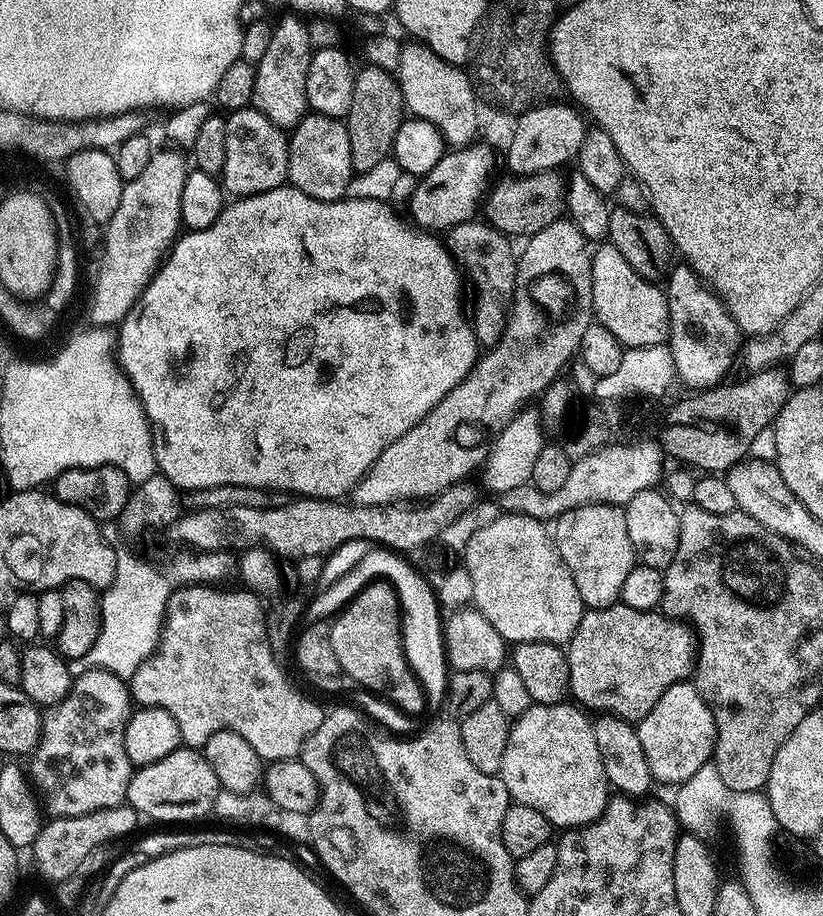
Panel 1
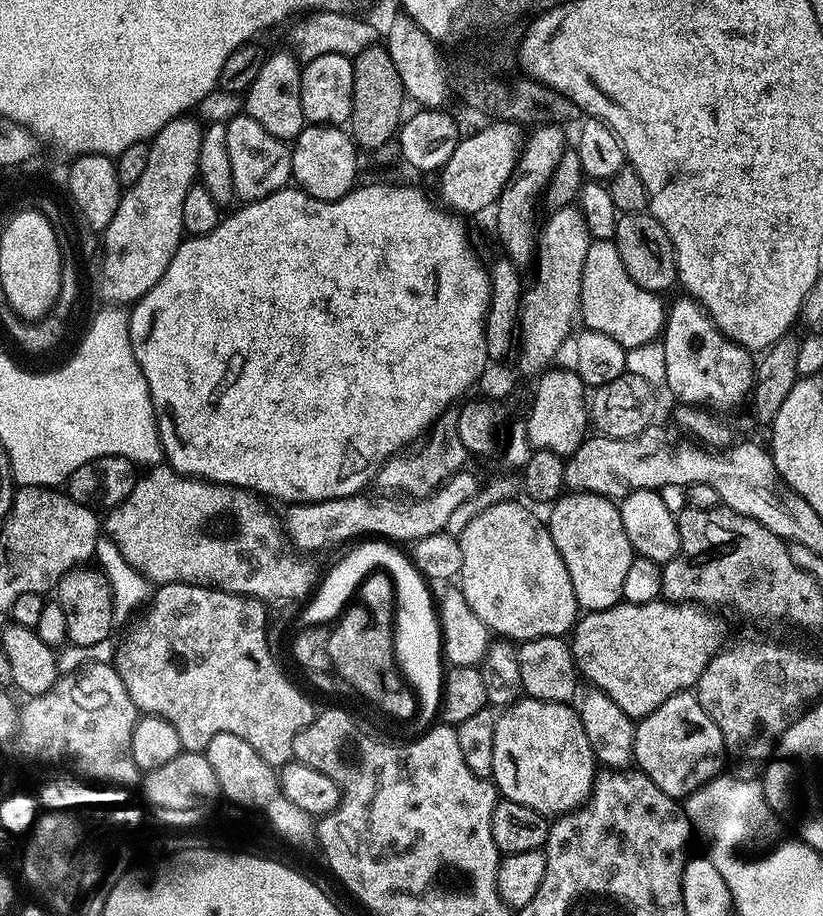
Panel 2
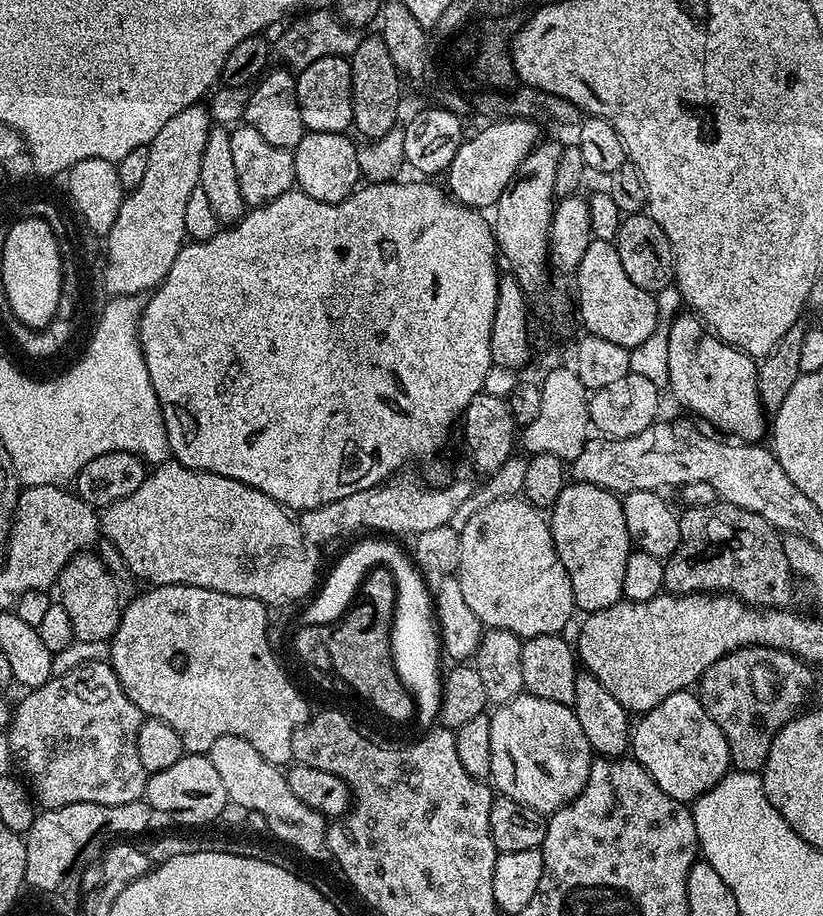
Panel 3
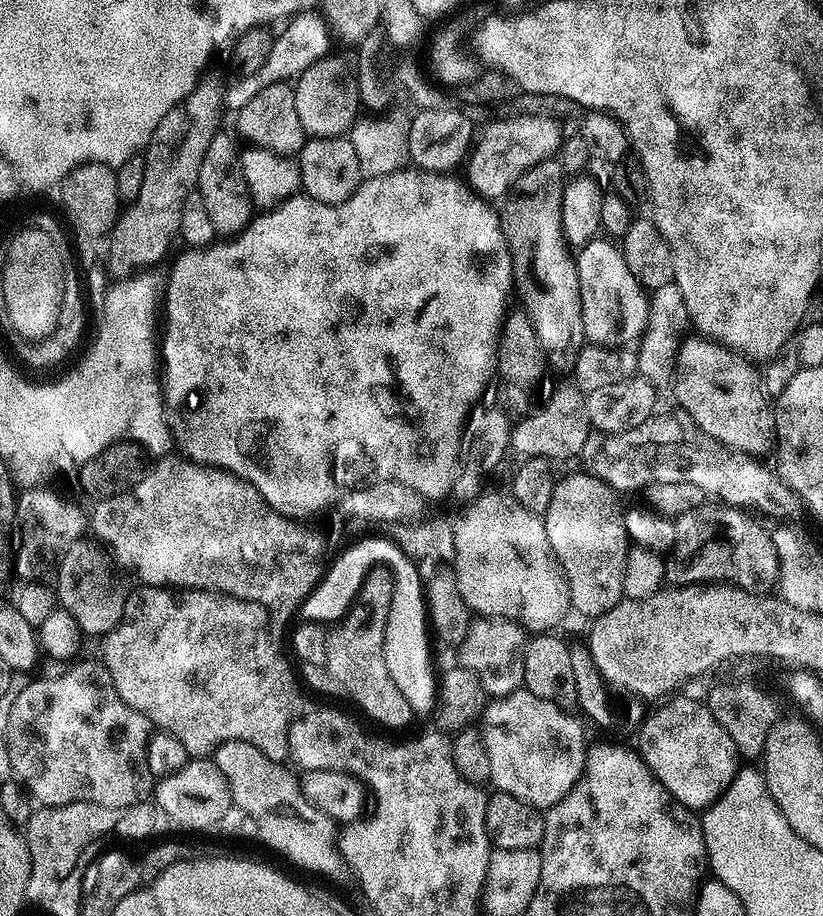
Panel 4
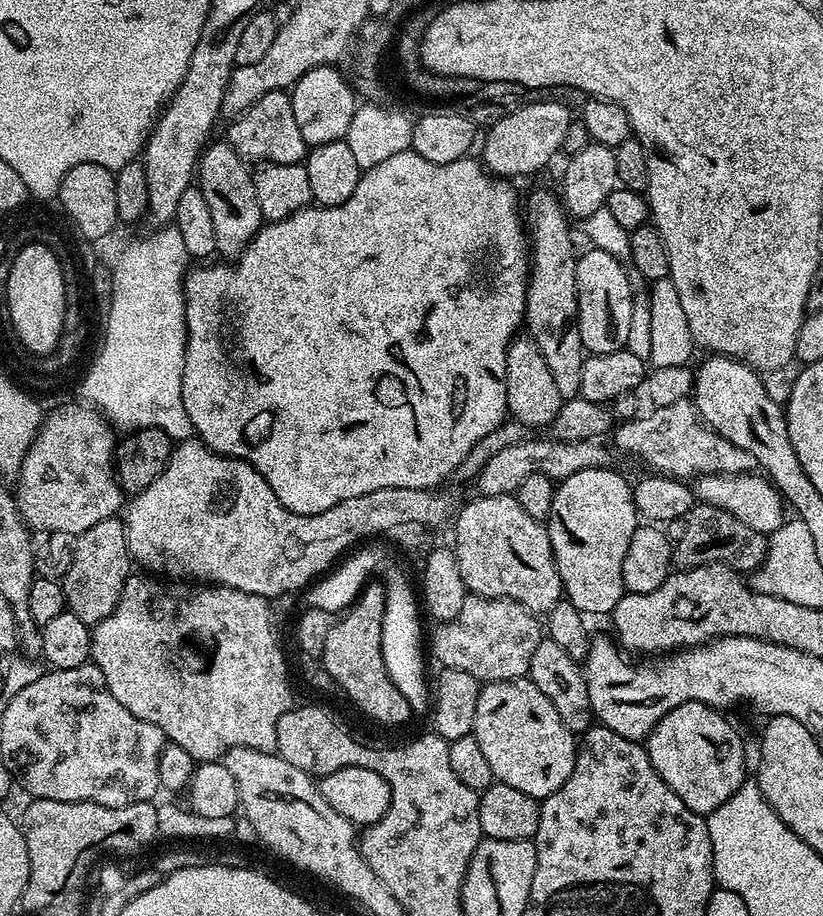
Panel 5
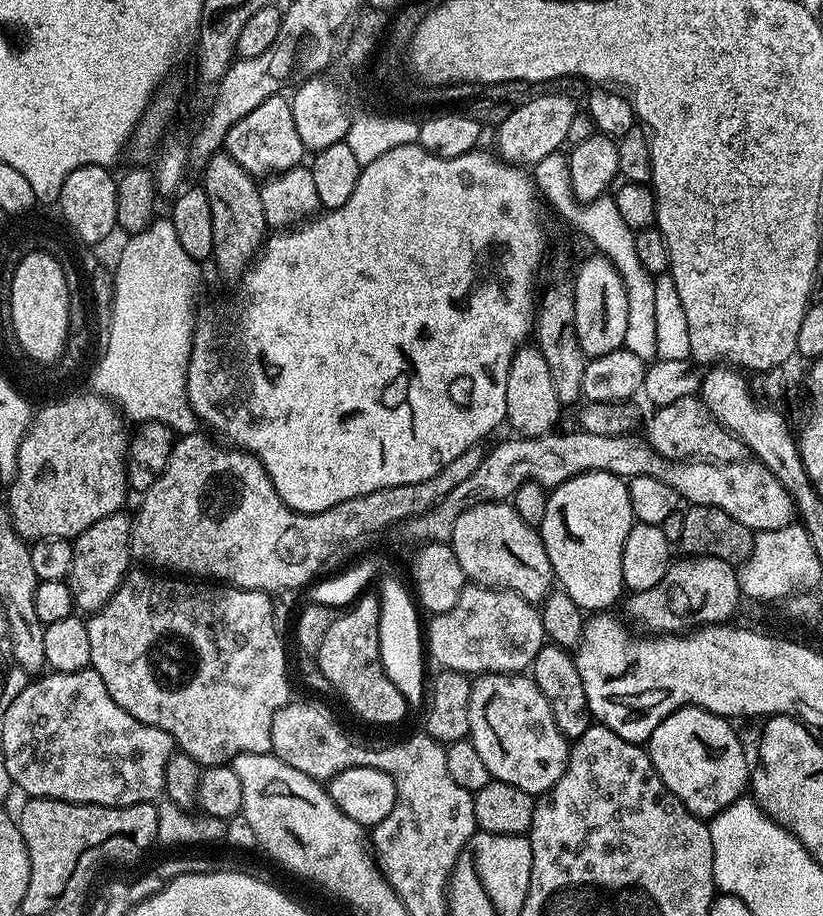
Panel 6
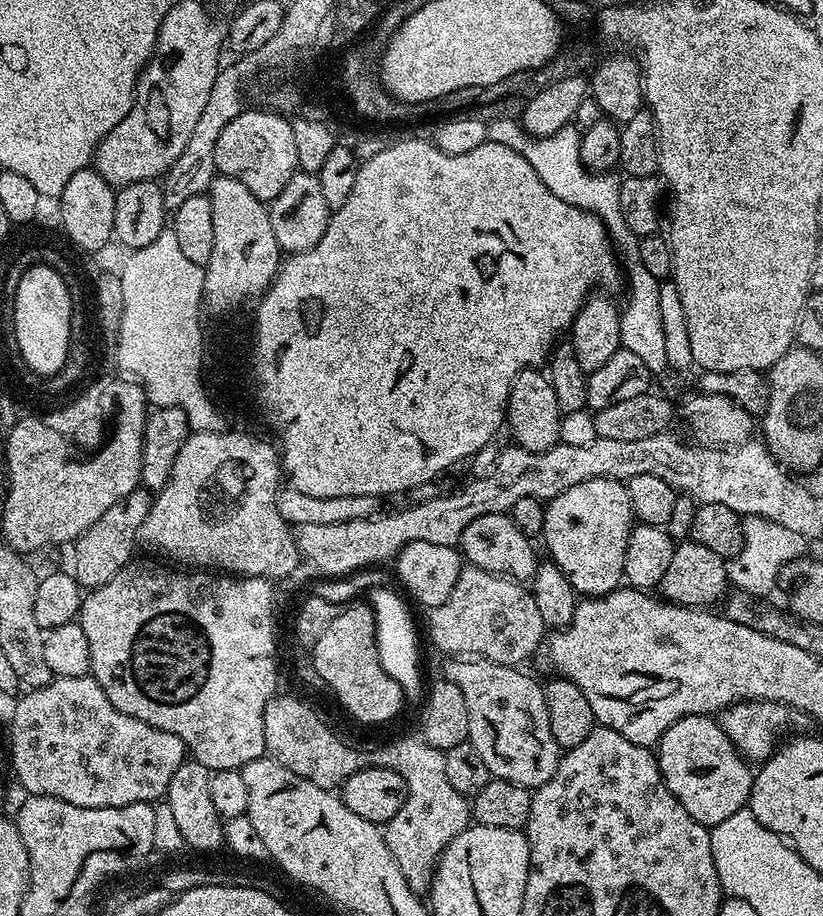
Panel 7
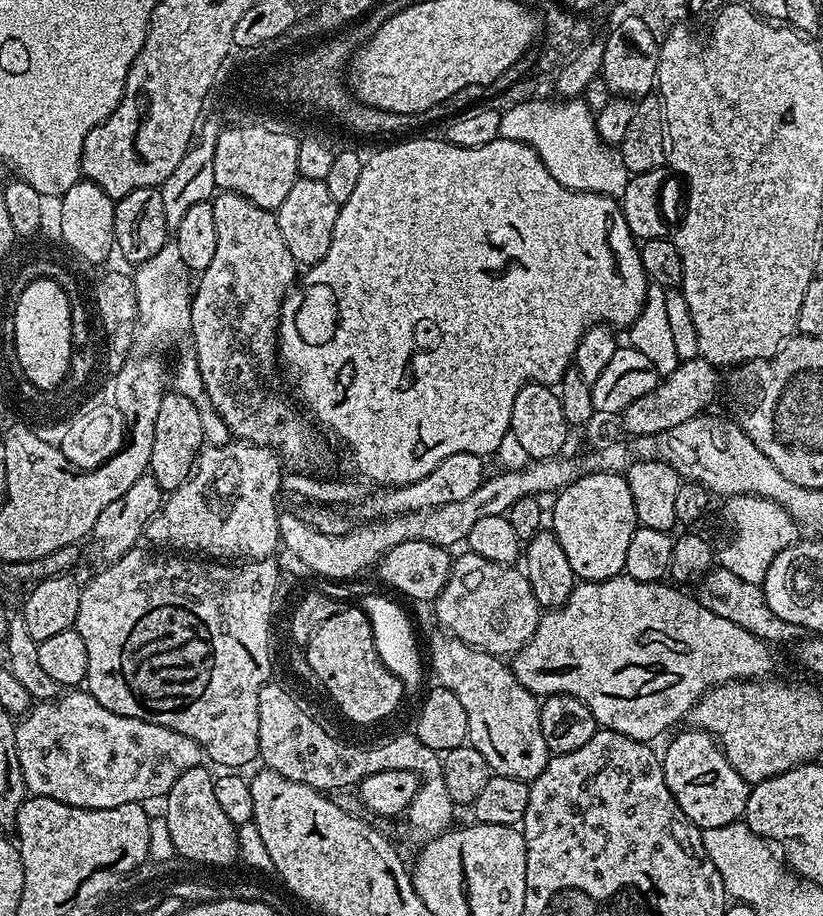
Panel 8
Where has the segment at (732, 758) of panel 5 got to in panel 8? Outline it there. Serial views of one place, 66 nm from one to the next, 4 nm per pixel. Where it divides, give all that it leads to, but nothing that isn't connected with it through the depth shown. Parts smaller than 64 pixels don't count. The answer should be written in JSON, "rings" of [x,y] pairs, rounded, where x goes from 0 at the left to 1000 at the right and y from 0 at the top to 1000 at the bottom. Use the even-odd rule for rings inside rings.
{"rings":[[[854,797],[823,798],[812,818],[804,821],[807,848],[819,876],[847,904],[866,904],[896,898],[906,884],[911,857],[887,836],[875,813]]]}

